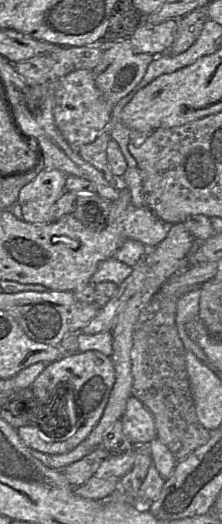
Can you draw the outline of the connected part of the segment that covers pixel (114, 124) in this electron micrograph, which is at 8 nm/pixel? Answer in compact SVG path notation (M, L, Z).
M130 92L123 98L121 98L117 104L113 106L111 112L111 121L109 122L110 139L116 141L120 147L120 150L126 160L129 168L137 167L136 159L130 154L128 145L134 141L134 146L139 146L146 139L145 135L141 135L137 131L129 132L119 121L119 114L123 107L133 98L137 92Z

